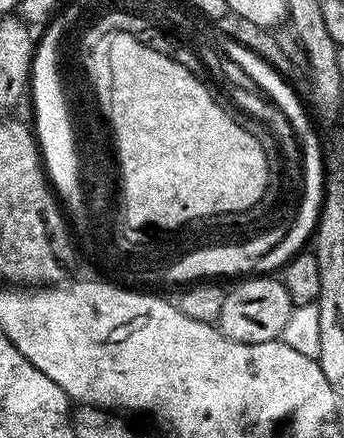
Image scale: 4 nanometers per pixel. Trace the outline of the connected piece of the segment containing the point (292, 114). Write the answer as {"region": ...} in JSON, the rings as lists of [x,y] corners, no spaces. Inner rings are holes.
{"region":[[[284,78],[278,80],[278,85],[282,87],[280,93],[286,93],[286,95],[288,95],[288,99],[286,99],[288,112],[285,113],[285,116],[289,121],[290,126],[292,126],[295,136],[298,138],[302,152],[302,165],[304,166],[304,193],[302,195],[302,201],[298,207],[298,215],[294,223],[289,224],[288,233],[284,239],[282,239],[271,252],[263,257],[253,260],[252,267],[255,269],[253,272],[258,275],[271,274],[272,272],[275,272],[272,270],[276,268],[279,270],[305,246],[303,245],[304,241],[306,240],[307,242],[309,240],[309,237],[317,224],[318,212],[321,211],[322,196],[324,194],[324,178],[322,179],[322,161],[324,155],[322,152],[322,143],[312,129],[299,103],[299,96],[295,93],[293,86]],[[310,155],[312,155],[312,157],[310,157]]]}

